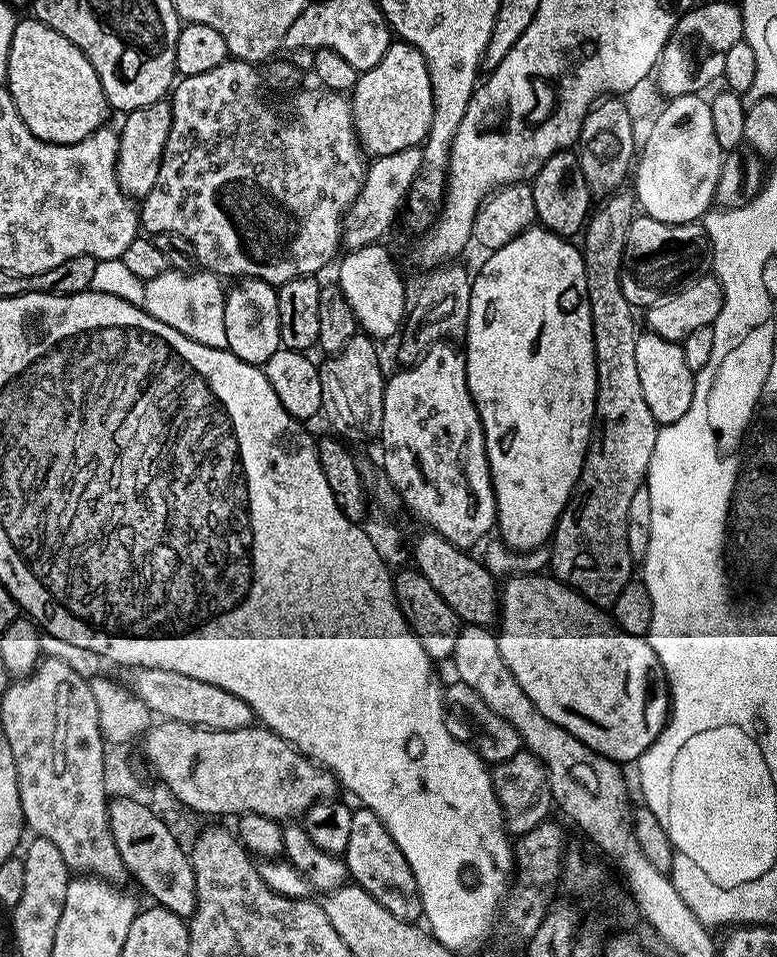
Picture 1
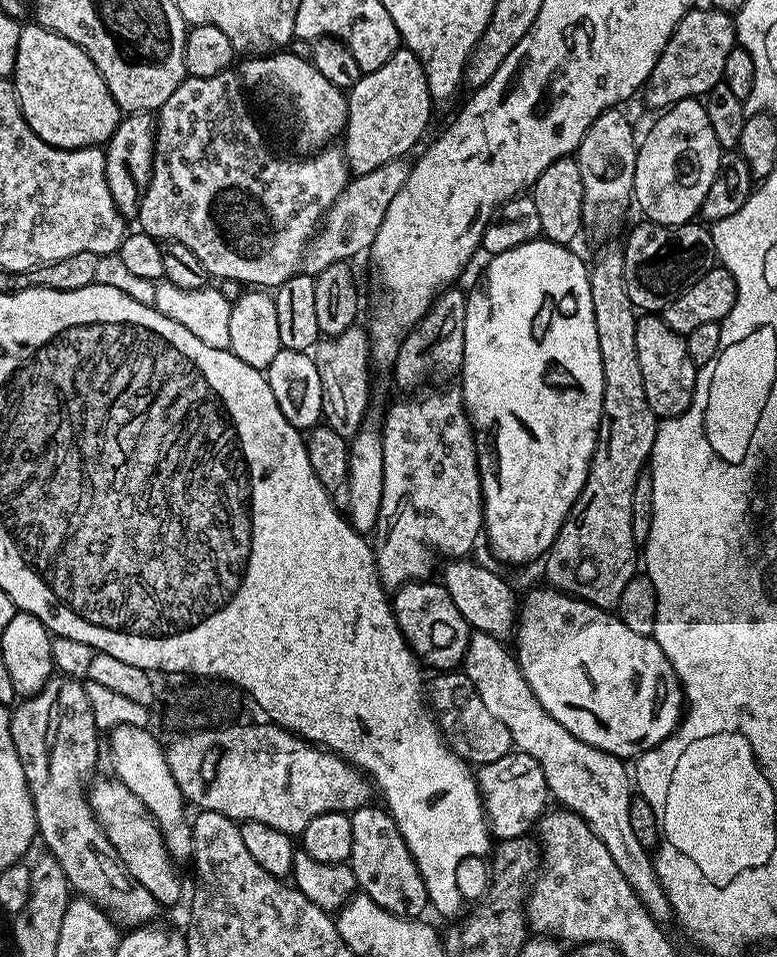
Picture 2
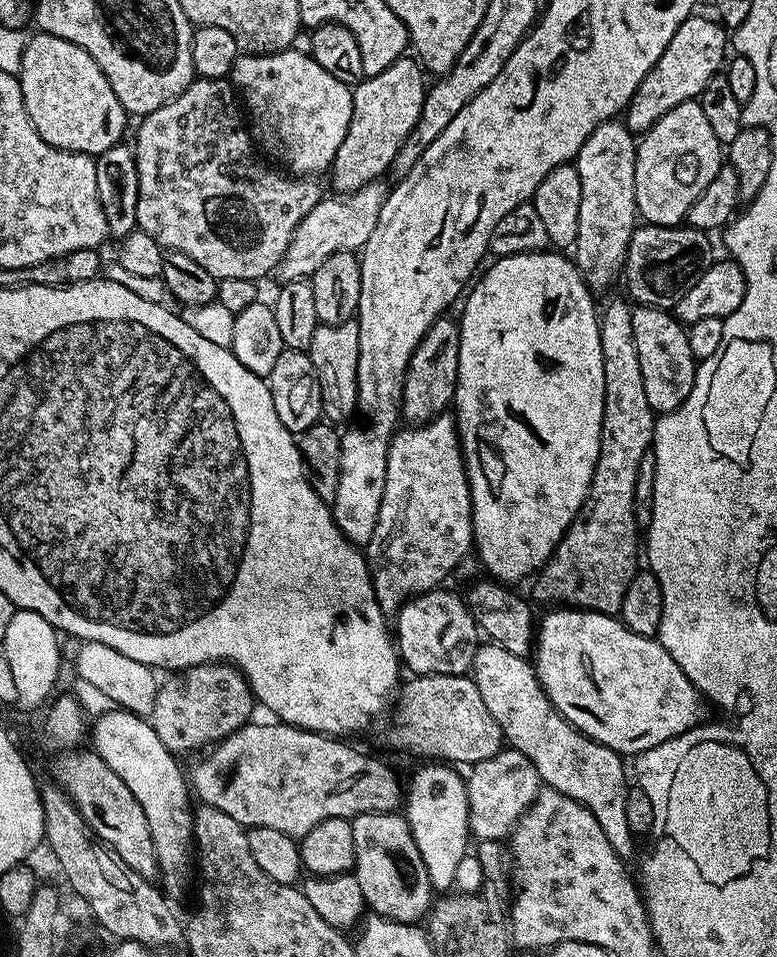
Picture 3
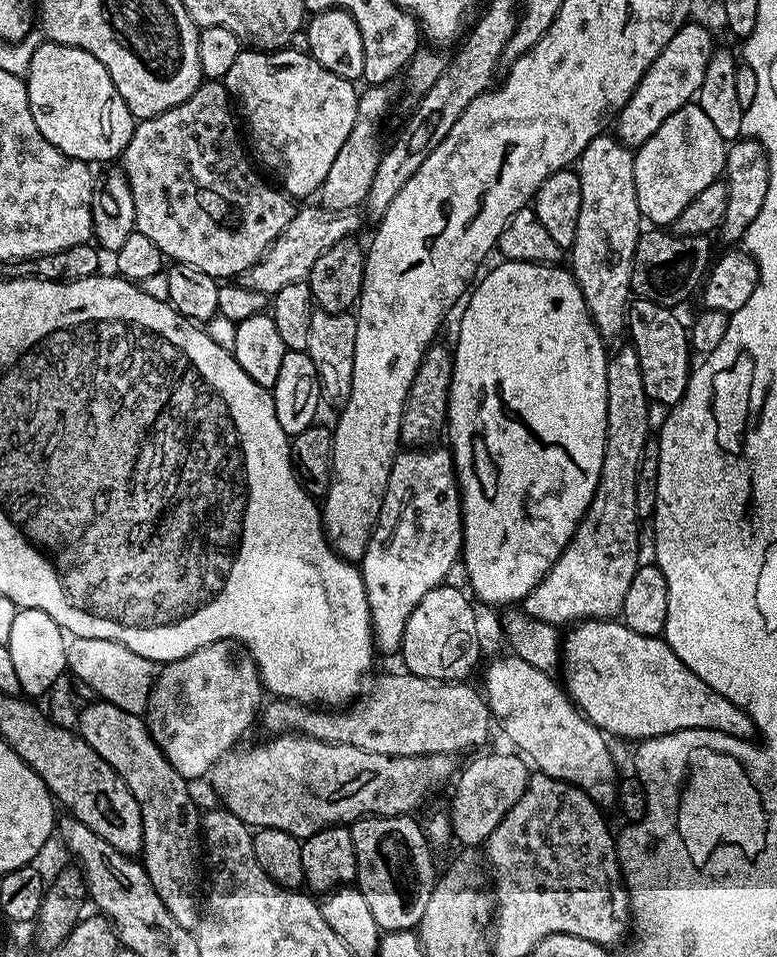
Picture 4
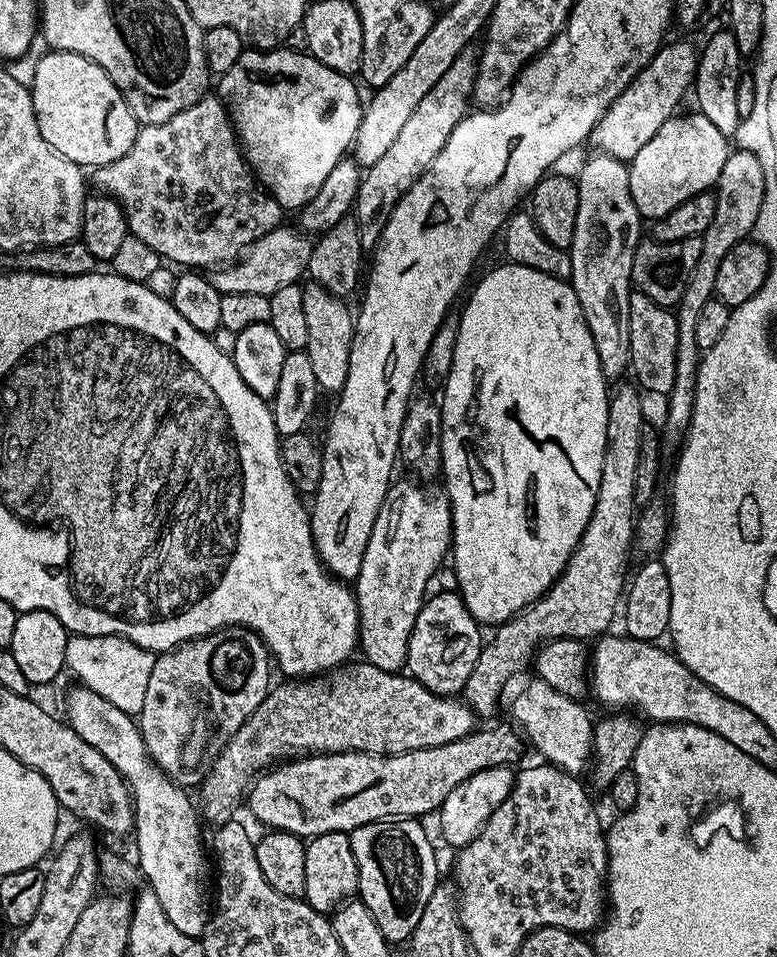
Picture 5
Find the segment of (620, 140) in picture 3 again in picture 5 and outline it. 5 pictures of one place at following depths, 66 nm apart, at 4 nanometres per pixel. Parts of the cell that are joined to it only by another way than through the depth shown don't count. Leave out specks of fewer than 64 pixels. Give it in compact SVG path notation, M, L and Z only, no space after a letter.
M592 154L581 166L580 178L575 183L578 210L570 247L570 283L574 294L578 294L586 326L590 326L604 379L616 382L630 368L630 294L634 290L632 263L634 250L642 239L642 217L634 206L634 198L630 198L630 174L625 161L613 156Z

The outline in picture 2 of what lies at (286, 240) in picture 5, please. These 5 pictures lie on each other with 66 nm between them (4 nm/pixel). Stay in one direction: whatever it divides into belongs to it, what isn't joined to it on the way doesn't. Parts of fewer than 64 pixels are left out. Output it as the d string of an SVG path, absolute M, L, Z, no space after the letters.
M403 159L391 160L378 166L378 170L370 170L370 174L349 179L304 252L302 268L307 275L316 277L319 272L326 270L326 266L351 261L351 256L359 252L367 253L371 249L374 234L378 234L378 226L382 226L382 218L386 218L386 210L390 202L394 202L394 194L402 190L408 177L410 168L404 163Z

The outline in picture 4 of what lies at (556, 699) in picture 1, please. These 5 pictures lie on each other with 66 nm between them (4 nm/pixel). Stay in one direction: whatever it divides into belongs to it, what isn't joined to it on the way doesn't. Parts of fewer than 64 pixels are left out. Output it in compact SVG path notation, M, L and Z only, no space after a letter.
M615 619L585 620L569 632L572 633L562 640L563 687L569 700L584 713L584 717L609 737L621 736L624 740L639 742L695 728L714 730L747 741L757 735L756 723L742 709L734 706L730 698L718 694L718 690L702 682L702 678L687 668L682 658L678 658L678 654L674 654L674 650L660 636L634 634L634 630Z

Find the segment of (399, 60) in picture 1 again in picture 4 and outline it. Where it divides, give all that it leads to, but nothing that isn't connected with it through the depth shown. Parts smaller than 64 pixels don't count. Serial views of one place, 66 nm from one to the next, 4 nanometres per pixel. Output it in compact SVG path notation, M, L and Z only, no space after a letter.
M373 84L359 93L356 101L356 121L346 134L346 142L342 142L342 150L338 150L338 158L334 158L334 166L330 166L330 174L324 179L318 193L319 207L325 212L348 212L359 209L367 201L370 186L374 182L374 170L378 170L378 162L382 155L380 144L380 127L392 108L392 92L388 84Z

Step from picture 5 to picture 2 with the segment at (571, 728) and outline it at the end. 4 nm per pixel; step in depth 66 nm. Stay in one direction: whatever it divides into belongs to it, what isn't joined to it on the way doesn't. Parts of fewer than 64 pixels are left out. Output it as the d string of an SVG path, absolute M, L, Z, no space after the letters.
M473 631L469 635L462 671L470 678L470 682L474 682L474 690L478 690L478 698L482 698L482 703L492 711L494 718L499 718L506 725L506 730L510 730L513 745L519 751L530 754L530 758L534 758L534 762L542 766L542 774L546 774L551 799L557 805L567 808L569 812L578 814L588 823L590 830L598 834L602 846L610 850L610 858L614 858L618 870L622 870L622 878L630 882L630 886L636 892L636 897L644 903L649 914L658 922L671 921L674 913L656 873L657 865L652 864L651 858L648 857L651 856L649 849L644 848L637 841L637 836L634 835L633 828L630 826L630 806L634 799L634 788L630 783L629 769L628 772L624 769L625 761L621 757L612 756L609 752L603 752L574 738L574 734L570 734L566 726L554 722L554 718L550 718L550 714L542 710L542 702L534 698L534 690L530 690L515 655L509 649L507 652L504 647L501 641L495 640L490 634Z

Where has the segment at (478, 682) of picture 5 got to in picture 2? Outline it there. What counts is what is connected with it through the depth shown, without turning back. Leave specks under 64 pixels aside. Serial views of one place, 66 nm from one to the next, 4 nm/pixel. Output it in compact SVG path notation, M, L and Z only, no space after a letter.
M619 243L608 244L596 256L596 261L591 261L590 271L588 273L590 282L590 298L594 302L594 326L598 330L598 350L602 350L602 370L604 371L604 401L602 402L602 418L600 419L600 433L596 439L596 449L590 462L590 470L586 478L586 486L582 494L574 502L570 514L566 514L562 530L558 530L558 538L549 546L546 555L543 557L544 562L544 580L551 587L566 592L570 596L576 596L580 600L590 602L594 606L605 610L612 610L619 605L622 598L622 590L626 590L626 582L630 582L632 576L638 572L638 545L634 538L634 526L630 522L630 510L632 509L632 499L634 498L634 486L638 482L638 474L645 471L652 455L654 438L658 427L658 418L654 410L650 410L650 402L646 402L646 390L642 387L642 369L638 367L638 345L634 343L634 330L636 329L636 317L638 309L630 302L630 294L626 294L626 278L624 277L624 249Z

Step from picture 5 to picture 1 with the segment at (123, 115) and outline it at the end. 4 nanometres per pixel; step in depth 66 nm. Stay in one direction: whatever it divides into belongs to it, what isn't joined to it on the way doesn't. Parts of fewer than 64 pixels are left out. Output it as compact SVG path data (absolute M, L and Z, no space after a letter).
M35 18L17 19L14 38L8 40L8 79L6 87L9 94L14 98L14 106L26 122L28 129L38 137L39 140L45 140L51 144L73 144L79 140L84 140L90 134L103 127L110 115L108 100L104 97L102 82L94 70L94 66L58 30L47 28L41 20Z

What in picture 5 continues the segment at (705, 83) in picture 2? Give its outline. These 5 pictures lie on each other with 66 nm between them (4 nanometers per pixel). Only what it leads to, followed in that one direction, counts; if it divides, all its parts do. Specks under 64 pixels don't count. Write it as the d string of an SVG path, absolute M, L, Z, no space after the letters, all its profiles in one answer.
M676 40L665 43L654 54L650 63L637 74L630 86L618 94L618 98L602 114L598 126L594 126L590 137L597 153L613 156L619 160L630 162L658 130L662 130L662 122L671 116L677 115L680 99L689 95L690 89L696 82L696 62L698 59L697 45L692 45L688 40Z

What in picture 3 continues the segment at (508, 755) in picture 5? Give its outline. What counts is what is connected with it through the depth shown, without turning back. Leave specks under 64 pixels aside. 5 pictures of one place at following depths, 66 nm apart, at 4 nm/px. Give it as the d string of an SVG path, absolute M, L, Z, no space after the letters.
M249 722L236 732L231 732L225 740L219 740L207 749L208 756L201 755L196 765L190 768L190 788L194 793L195 799L200 804L209 804L222 814L230 814L234 822L244 825L245 829L257 828L258 826L270 826L274 830L282 830L282 834L290 834L297 838L310 834L318 822L326 822L326 818L346 818L351 820L353 816L361 816L367 812L396 812L402 804L402 780L392 773L392 768L388 764L383 764L380 760L375 760L372 756L367 756L364 752L359 752L356 748L351 748L351 743L345 742L340 738L323 736L321 732L308 732L305 728L296 728L293 724L283 722L271 722L272 724L255 724Z

